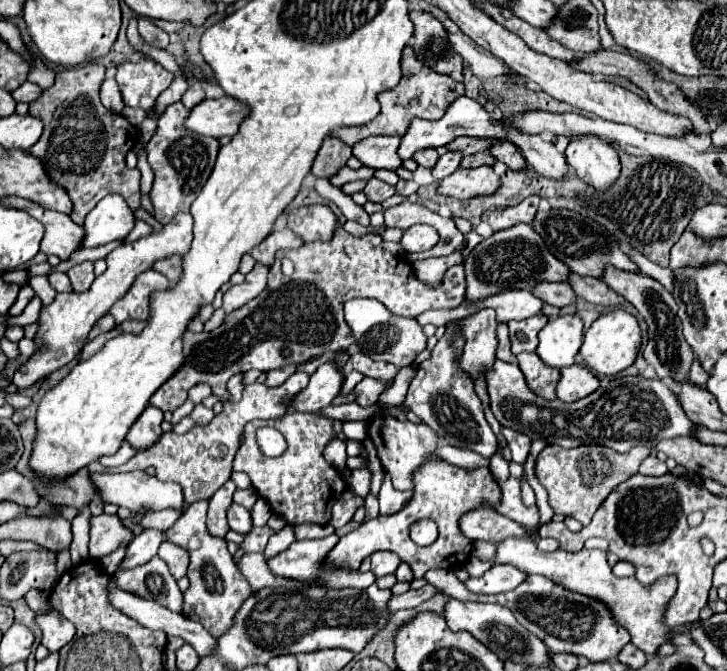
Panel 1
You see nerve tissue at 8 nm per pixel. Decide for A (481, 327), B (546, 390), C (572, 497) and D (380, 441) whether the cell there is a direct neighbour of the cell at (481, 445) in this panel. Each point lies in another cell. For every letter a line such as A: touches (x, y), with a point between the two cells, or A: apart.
A: touches (461, 352)
B: apart
C: apart
D: touches (433, 429)

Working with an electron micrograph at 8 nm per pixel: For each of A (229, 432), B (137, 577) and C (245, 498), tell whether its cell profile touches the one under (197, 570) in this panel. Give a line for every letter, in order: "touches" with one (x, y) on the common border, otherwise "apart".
A: touches (196, 501)
B: touches (182, 602)
C: apart

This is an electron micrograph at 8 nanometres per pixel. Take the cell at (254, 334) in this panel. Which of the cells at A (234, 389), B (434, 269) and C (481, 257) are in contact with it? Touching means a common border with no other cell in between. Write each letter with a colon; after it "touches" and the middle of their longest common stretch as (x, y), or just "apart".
A: touches (227, 382)
B: touches (441, 278)
C: touches (465, 280)

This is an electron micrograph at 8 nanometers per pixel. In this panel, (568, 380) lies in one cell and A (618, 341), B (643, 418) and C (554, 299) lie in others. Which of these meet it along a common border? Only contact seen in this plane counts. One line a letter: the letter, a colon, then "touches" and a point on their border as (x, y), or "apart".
A: touches (589, 368)
B: touches (578, 399)
C: apart

